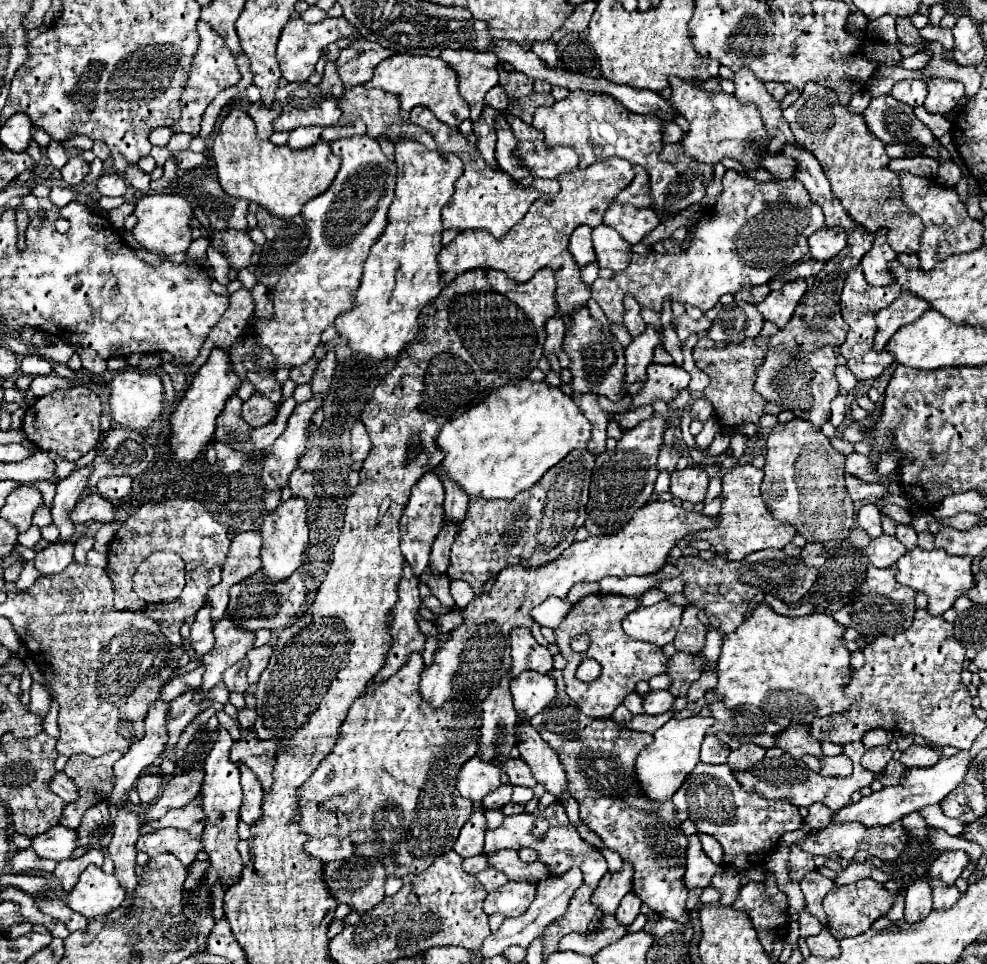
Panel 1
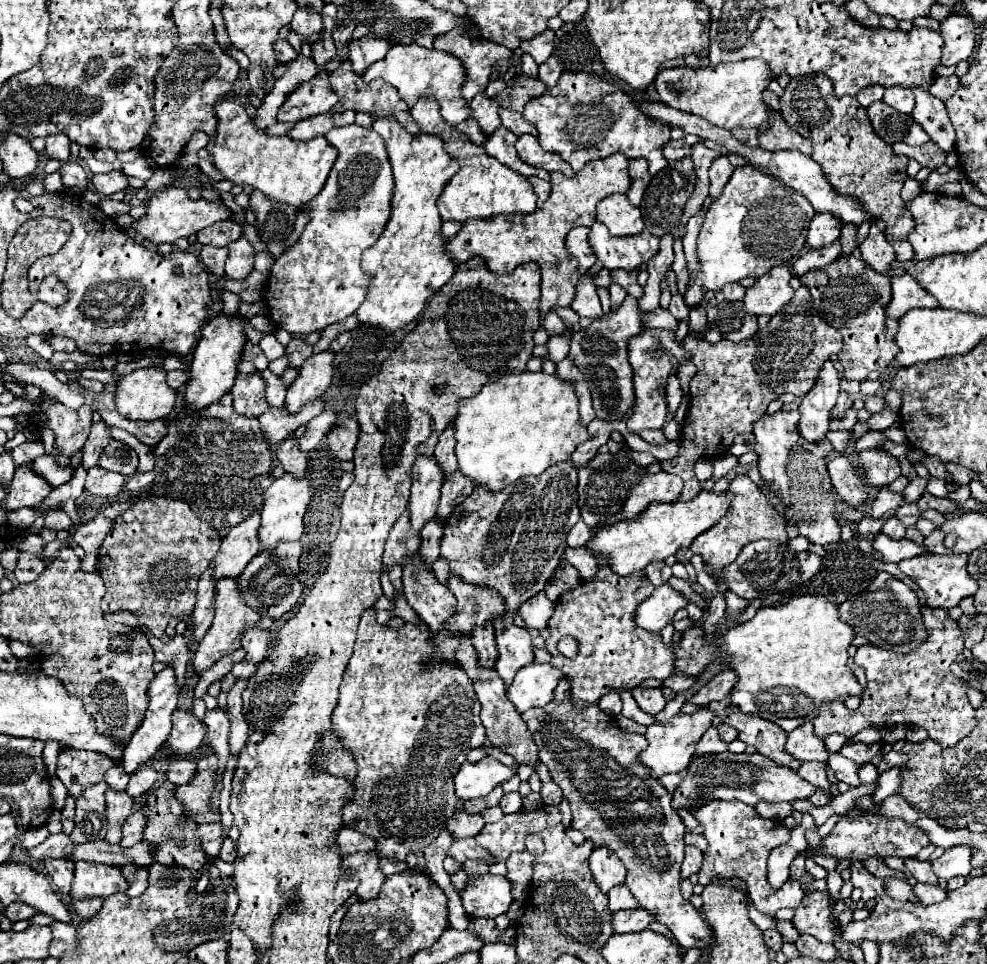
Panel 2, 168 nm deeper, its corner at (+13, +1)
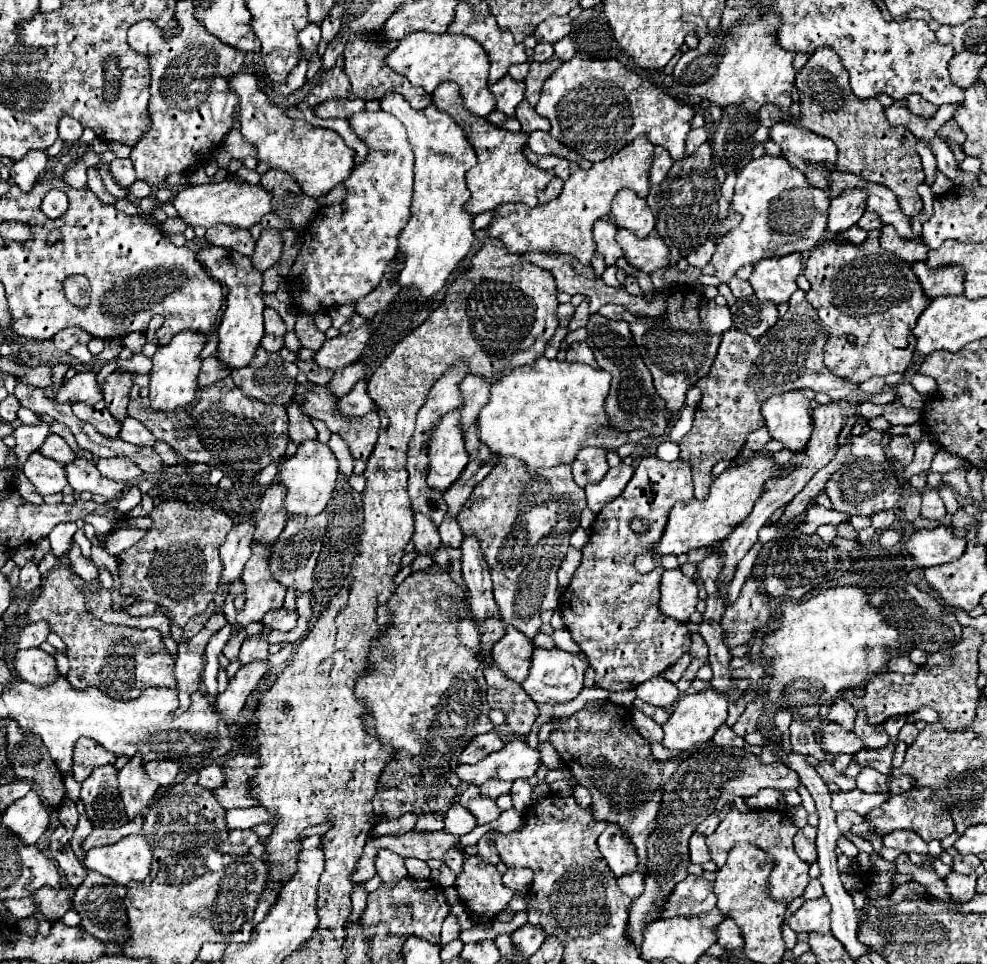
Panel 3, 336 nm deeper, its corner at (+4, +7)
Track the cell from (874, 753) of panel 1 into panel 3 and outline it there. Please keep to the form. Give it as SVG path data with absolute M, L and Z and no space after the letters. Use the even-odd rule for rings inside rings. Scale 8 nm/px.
M860 711L858 717L856 717L854 733L866 743L868 749L880 749L880 747L884 747L890 741L890 737L888 737L888 733L884 731L882 725L874 727L874 725L866 723L866 713L864 711Z

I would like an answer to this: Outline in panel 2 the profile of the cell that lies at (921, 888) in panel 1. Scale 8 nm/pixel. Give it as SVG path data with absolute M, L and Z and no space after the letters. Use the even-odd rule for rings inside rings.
M917 883L917 885L913 887L913 895L917 897L917 903L919 903L919 905L931 905L931 903L937 903L937 901L945 899L947 891L941 889L941 887Z

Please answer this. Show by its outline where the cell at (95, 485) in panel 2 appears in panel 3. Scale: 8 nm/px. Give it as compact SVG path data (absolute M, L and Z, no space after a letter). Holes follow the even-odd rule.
M112 457L112 459L98 459L96 463L98 471L114 481L130 481L136 483L144 473L138 465L134 465L132 461L124 459L124 457Z

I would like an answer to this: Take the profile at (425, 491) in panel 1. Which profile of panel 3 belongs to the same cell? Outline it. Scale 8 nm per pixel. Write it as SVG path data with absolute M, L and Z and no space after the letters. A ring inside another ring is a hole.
M458 409L448 413L434 429L428 447L428 457L430 457L428 485L432 489L446 491L462 475L470 459L464 449L464 433L460 433Z

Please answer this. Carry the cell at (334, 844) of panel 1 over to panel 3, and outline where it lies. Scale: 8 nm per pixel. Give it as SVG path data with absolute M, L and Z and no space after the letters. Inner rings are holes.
M406 813L398 819L392 821L380 821L374 825L372 829L372 837L380 837L380 835L400 835L400 833L408 833L414 829L418 817L414 813Z

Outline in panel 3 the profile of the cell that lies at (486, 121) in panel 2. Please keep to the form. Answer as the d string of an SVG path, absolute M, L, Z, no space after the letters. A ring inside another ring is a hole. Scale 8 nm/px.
M502 77L494 85L490 85L492 95L496 97L496 109L514 117L516 105L524 99L524 81L514 81L512 77Z

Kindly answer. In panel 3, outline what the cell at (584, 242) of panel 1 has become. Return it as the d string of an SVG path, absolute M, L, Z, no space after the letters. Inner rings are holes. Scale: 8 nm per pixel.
M600 219L594 223L594 239L596 239L596 253L604 255L606 265L614 265L620 257L624 257L624 251L616 243L616 229L618 225L606 219Z

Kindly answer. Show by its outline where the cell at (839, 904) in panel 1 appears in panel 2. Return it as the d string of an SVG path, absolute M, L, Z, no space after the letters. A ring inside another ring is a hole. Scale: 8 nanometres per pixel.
M813 891L805 895L801 905L795 909L793 925L799 933L807 933L823 943L833 943L839 933L839 925L831 911L831 903L833 897L829 891Z

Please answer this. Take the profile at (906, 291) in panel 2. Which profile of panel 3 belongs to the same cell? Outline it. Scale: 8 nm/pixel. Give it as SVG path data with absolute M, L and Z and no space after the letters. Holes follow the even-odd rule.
M924 263L912 265L918 275L924 293L934 299L940 295L962 295L964 293L964 271L958 265L948 265L948 269L928 269Z

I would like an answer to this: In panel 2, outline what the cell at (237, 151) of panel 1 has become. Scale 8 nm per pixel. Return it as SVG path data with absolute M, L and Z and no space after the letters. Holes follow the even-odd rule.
M223 99L215 105L217 131L215 143L211 147L215 169L223 179L233 185L249 185L259 189L267 199L289 205L303 205L311 201L327 181L327 175L337 159L335 147L331 147L325 137L311 141L295 141L289 137L269 137L265 131L255 129L245 109L235 99Z

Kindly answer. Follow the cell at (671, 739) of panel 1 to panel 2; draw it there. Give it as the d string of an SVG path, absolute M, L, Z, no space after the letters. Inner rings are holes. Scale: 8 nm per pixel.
M701 709L693 715L677 713L667 723L653 723L651 727L647 727L647 733L645 733L645 739L649 741L649 747L637 755L639 763L643 763L649 769L649 775L653 779L661 779L663 775L667 775L671 771L687 769L687 765L691 761L691 755L695 751L695 743L711 727L711 721L713 721L713 713L709 709Z

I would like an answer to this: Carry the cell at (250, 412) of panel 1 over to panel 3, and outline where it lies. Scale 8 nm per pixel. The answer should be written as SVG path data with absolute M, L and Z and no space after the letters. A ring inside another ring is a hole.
M258 347L254 359L246 367L234 369L230 377L246 395L264 403L286 405L294 395L294 379L298 371L300 369L294 363L284 361L280 353L270 353L264 347Z

